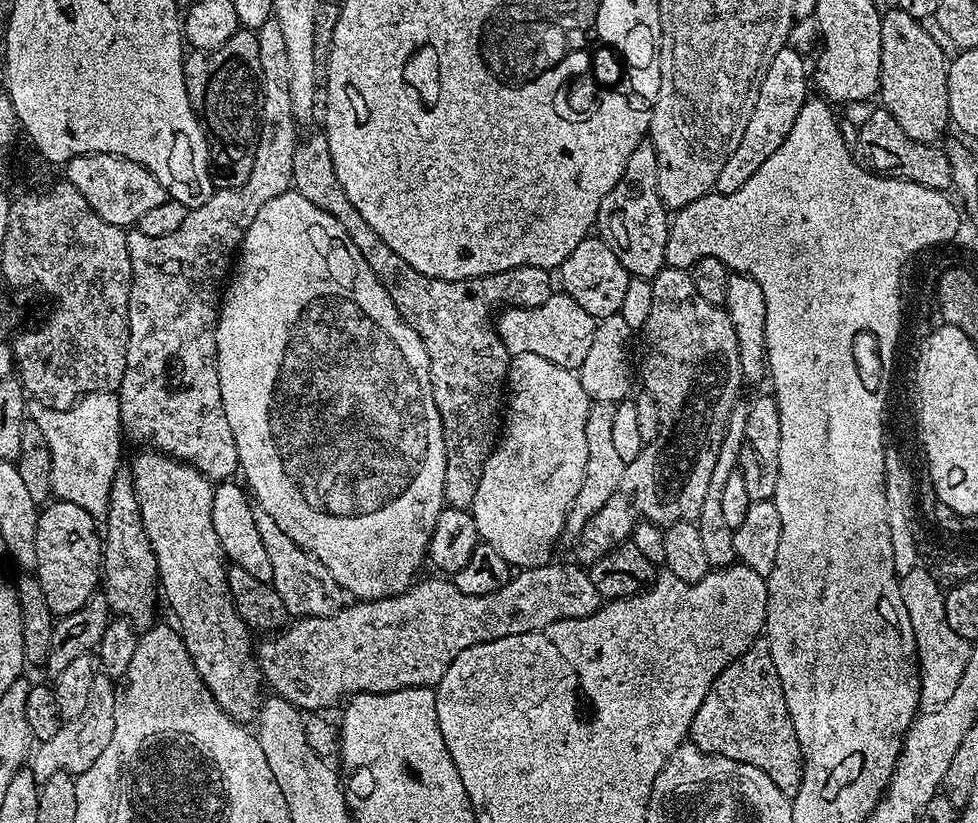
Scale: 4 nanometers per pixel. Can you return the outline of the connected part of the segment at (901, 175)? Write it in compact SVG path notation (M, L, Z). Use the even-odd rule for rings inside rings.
M882 106L876 107L872 117L858 128L858 134L861 152L859 155L877 173L894 176L898 180L909 180L942 193L947 193L952 188L952 171L943 147L914 142L914 138L910 138L910 134L906 134L906 130L902 130L902 126L898 126L898 122L894 122L894 118Z

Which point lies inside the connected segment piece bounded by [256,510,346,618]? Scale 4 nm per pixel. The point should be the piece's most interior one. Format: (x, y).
(305, 584)

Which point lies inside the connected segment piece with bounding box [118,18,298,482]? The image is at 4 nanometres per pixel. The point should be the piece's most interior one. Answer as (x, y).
(170, 391)

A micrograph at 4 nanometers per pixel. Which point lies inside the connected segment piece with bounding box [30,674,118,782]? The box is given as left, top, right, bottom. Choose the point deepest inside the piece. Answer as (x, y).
(75, 748)

